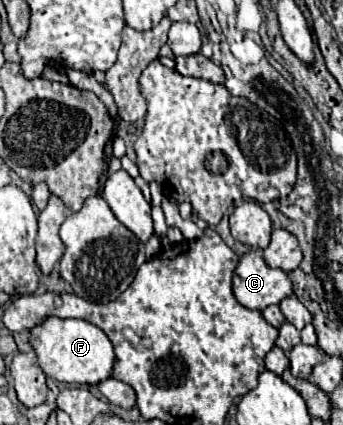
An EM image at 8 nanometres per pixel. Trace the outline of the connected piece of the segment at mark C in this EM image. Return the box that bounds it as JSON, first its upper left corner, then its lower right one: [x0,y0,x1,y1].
[234,249,292,311]

